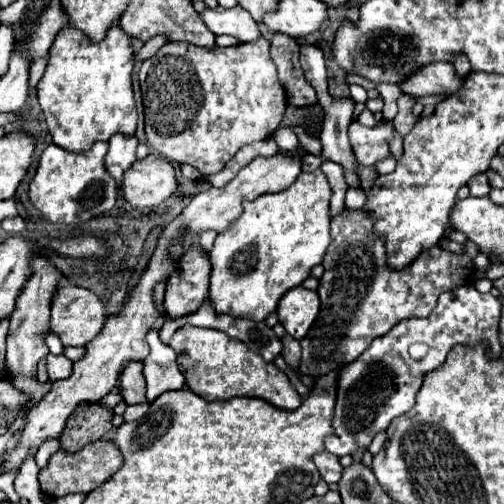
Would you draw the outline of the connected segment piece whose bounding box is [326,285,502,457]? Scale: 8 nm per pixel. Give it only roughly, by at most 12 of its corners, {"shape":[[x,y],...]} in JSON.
{"shape":[[462,285],[338,375],[326,451],[366,449],[454,345],[500,357],[500,299]]}

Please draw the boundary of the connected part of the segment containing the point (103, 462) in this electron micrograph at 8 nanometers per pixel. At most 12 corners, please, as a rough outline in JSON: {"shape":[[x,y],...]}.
{"shape":[[112,441],[52,455],[40,487],[52,499],[90,493],[122,467]]}

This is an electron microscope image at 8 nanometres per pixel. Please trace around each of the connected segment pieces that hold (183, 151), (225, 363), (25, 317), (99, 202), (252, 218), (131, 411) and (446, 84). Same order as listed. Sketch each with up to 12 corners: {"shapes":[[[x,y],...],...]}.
{"shapes":[[[258,37],[166,43],[140,67],[148,145],[218,173],[274,135]],[[186,325],[170,343],[206,401],[258,397],[292,411],[288,377],[244,343]],[[36,259],[6,337],[6,365],[32,403],[50,387],[36,365],[50,353],[50,303],[62,273]],[[108,143],[48,145],[28,199],[50,223],[110,211]],[[326,175],[244,203],[210,251],[216,315],[264,321],[330,245]],[[148,403],[128,405],[124,411],[126,421],[142,419]],[[434,61],[398,87],[412,97],[460,89],[450,63]]]}

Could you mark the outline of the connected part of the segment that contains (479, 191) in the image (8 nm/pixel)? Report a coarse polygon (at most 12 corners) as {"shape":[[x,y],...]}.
{"shape":[[486,173],[468,181],[472,197],[486,197],[492,189]]}

